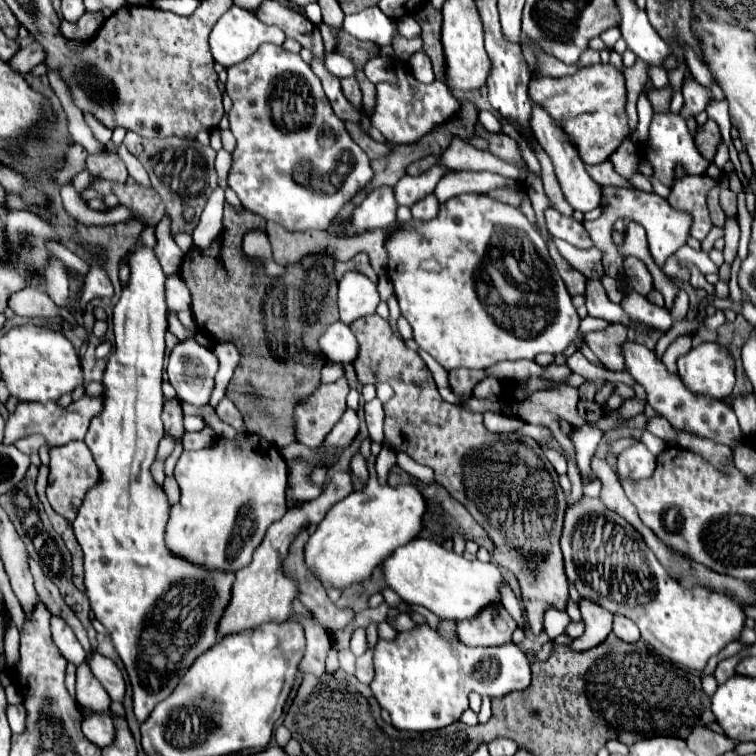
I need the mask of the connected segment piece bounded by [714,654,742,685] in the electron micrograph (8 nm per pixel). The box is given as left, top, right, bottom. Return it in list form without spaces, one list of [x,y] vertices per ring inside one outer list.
[[[736,654],[718,663],[716,670],[714,672],[714,676],[716,676],[715,679],[718,685],[724,683],[731,676],[736,674],[735,668],[741,659],[742,659],[742,655]]]

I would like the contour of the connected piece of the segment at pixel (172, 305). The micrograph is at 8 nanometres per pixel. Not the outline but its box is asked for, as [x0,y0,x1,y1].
[165,273,191,312]

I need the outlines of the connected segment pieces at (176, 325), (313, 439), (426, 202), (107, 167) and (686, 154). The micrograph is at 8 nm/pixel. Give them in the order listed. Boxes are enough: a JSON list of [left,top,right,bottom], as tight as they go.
[[168,313,194,341],[296,379,348,447],[412,195,440,219],[85,151,128,183],[642,113,708,187]]

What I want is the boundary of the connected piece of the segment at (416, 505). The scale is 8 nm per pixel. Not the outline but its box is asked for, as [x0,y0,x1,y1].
[304,443,428,589]

